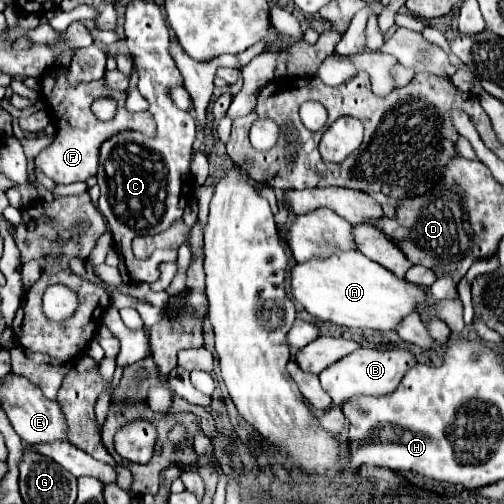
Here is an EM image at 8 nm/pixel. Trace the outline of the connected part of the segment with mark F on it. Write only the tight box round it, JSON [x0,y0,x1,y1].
[36,67,156,183]

